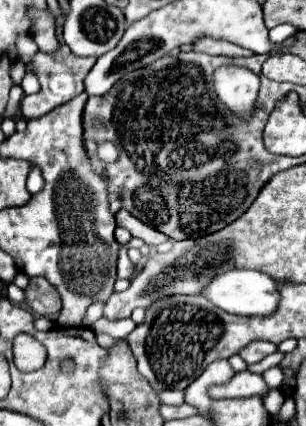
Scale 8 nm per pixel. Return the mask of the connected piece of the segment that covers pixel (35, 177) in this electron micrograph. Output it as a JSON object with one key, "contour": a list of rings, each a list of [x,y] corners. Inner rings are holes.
{"contour":[[[32,164],[30,168],[30,174],[28,174],[28,190],[34,194],[34,192],[40,192],[44,186],[44,180],[42,180],[42,174],[40,174],[40,168],[36,164]]]}

